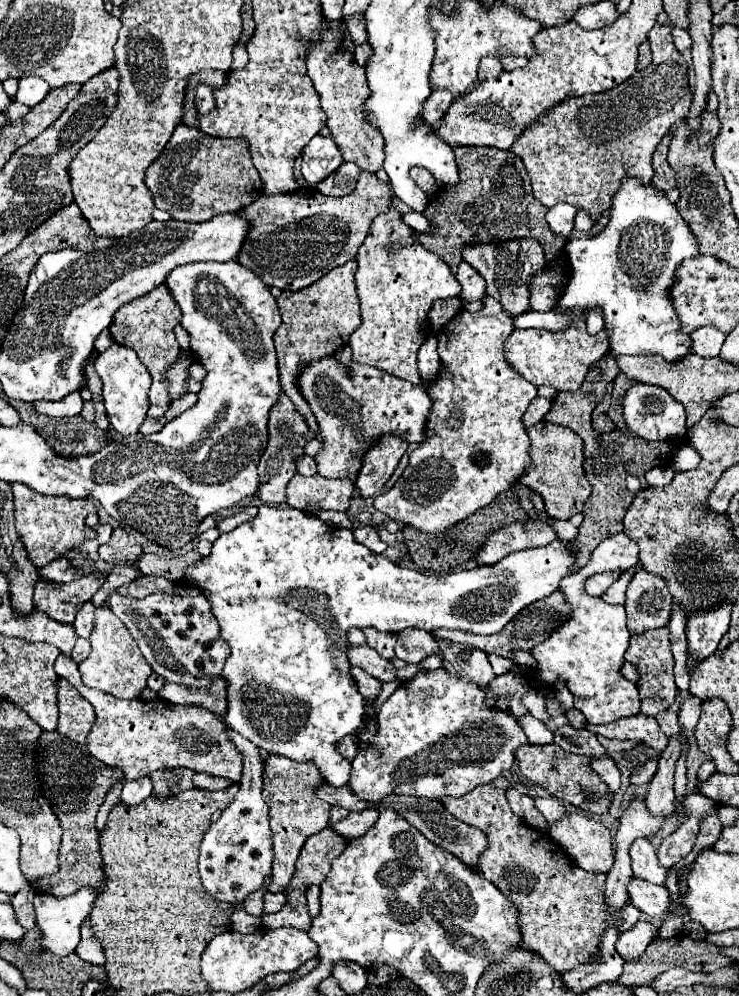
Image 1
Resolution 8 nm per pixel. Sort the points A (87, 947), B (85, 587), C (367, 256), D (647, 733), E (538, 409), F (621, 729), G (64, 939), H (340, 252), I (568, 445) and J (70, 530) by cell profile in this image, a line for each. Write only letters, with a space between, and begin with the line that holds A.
A
B
C
D F
E
G
H
I
J

